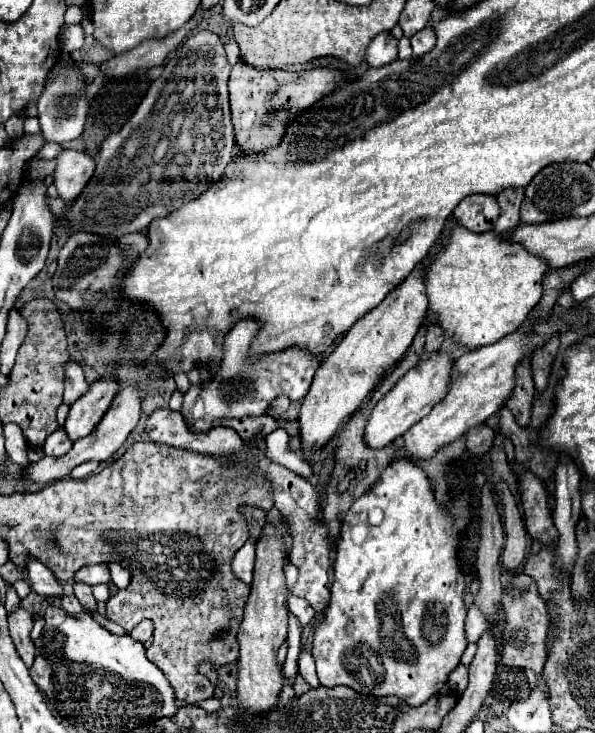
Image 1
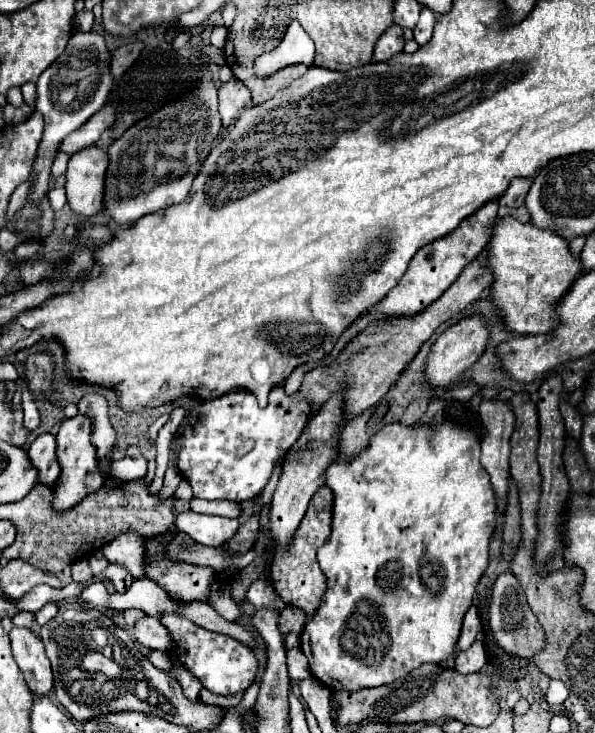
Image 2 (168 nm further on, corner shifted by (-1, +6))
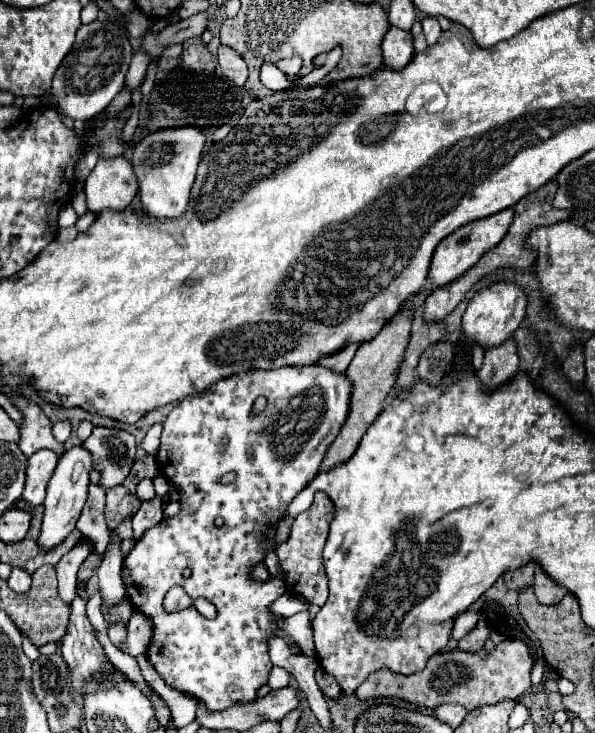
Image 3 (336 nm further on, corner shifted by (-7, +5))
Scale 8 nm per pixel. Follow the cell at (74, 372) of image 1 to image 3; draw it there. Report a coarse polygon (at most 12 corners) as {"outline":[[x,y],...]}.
{"outline":[[95,427],[81,443],[101,487],[121,485],[135,463],[135,437]]}

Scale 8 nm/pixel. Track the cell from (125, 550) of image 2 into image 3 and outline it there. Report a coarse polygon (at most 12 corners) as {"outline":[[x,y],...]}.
{"outline":[[163,497],[141,503],[133,517],[135,539],[163,521]]}

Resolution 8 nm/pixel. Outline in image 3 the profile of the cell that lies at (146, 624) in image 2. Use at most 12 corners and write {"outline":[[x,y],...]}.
{"outline":[[133,613],[119,649],[131,657],[147,651],[151,621]]}

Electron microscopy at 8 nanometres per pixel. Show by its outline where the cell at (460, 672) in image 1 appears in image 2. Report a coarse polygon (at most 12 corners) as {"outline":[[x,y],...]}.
{"outline":[[481,642],[457,652],[455,670],[481,672],[487,662]]}

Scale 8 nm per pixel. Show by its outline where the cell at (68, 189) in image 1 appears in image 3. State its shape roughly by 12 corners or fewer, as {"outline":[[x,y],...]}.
{"outline":[[125,157],[99,159],[85,181],[87,207],[125,209],[137,179]]}

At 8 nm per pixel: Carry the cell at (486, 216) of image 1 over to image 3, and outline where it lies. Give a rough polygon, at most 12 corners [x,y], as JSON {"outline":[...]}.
{"outline":[[513,207],[459,227],[433,255],[429,281],[455,281],[495,247]]}

